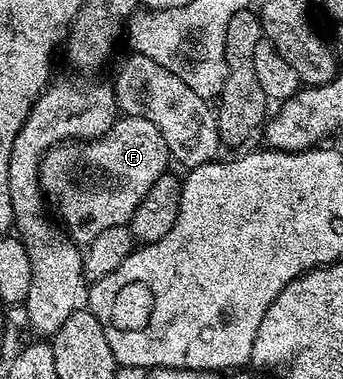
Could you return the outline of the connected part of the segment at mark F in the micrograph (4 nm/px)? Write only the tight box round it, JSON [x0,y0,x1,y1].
[40,115,170,244]

